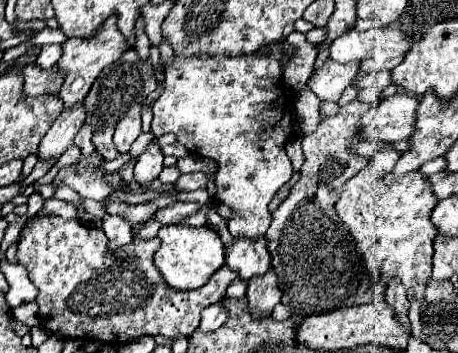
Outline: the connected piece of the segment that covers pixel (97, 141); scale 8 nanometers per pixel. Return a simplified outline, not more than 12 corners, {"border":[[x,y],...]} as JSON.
{"border":[[98,130],[92,144],[106,160],[116,160],[112,130]]}

